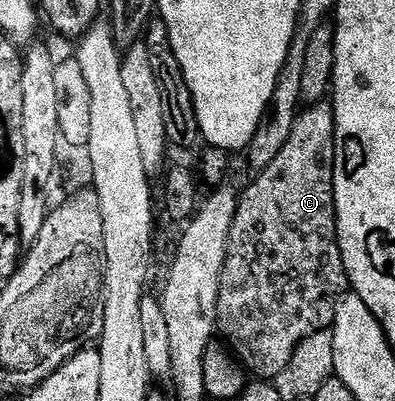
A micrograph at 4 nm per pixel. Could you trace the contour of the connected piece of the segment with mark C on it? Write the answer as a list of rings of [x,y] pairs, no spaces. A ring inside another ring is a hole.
[[[331,101],[313,102],[297,113],[290,140],[286,140],[270,168],[259,171],[253,177],[256,179],[240,194],[234,224],[230,228],[226,264],[222,268],[216,320],[231,353],[251,373],[253,370],[257,379],[277,378],[282,368],[290,364],[294,348],[298,348],[306,336],[329,329],[335,320],[335,306],[349,289],[336,235],[335,163],[336,117]]]

